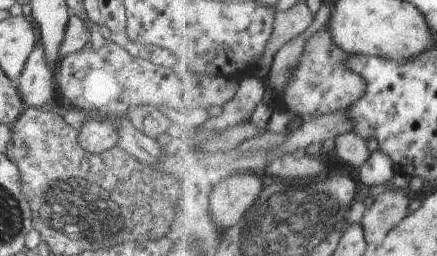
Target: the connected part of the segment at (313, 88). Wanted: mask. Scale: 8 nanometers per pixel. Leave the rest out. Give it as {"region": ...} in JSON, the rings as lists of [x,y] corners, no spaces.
{"region":[[[328,29],[318,30],[304,45],[299,65],[287,83],[284,94],[274,105],[280,105],[280,108],[286,108],[303,119],[348,109],[365,95],[367,89],[366,81],[347,67],[350,56],[336,45]]]}

